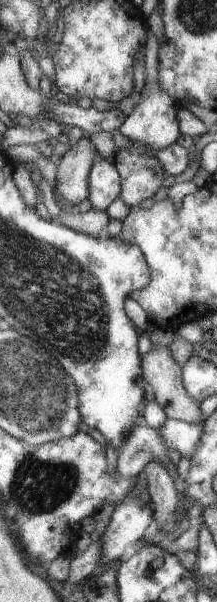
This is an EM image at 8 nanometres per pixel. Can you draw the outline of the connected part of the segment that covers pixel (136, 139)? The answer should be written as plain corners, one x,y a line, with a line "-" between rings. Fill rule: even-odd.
146,27
146,29
148,29
147,41
143,47
146,83
143,85
142,91
136,96
137,105
134,107
134,110
124,118
118,129
130,142
156,152
174,144
181,133
177,120
178,106
161,89
157,81
157,73
159,72
157,51
159,50
160,41
152,34
149,27

